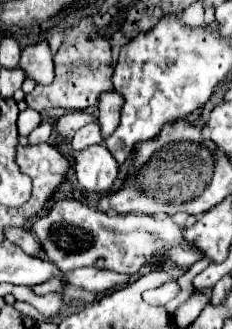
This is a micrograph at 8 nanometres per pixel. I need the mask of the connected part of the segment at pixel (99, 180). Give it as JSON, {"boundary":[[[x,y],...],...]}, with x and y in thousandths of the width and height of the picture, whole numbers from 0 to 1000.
{"boundary":[[[457,441],[310,459],[310,495],[345,568],[371,581],[466,581],[509,532],[509,495]]]}

